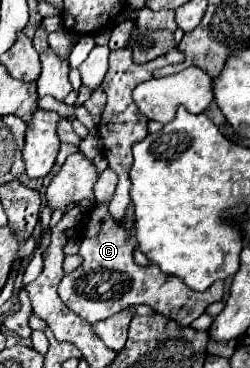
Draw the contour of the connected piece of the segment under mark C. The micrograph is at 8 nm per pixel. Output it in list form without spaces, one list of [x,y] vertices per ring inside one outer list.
[[[96,204],[88,214],[86,228],[82,232],[80,256],[84,258],[84,262],[78,270],[62,278],[58,286],[60,300],[90,324],[106,320],[126,306],[146,304],[154,308],[154,312],[176,320],[180,326],[190,326],[200,314],[204,314],[204,310],[212,302],[222,300],[224,280],[214,282],[204,292],[194,292],[186,288],[186,284],[182,284],[182,280],[178,280],[176,276],[166,276],[162,270],[158,270],[158,266],[134,264],[134,246],[134,236],[128,238],[128,232],[122,228],[122,224],[114,224],[108,206]]]

